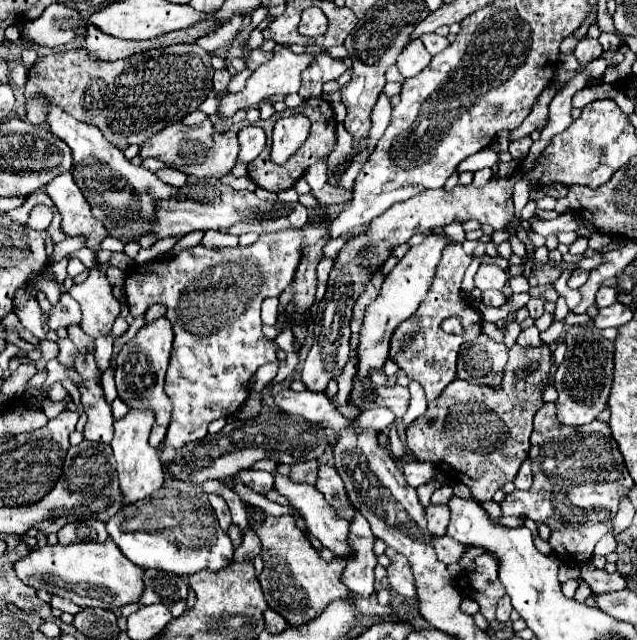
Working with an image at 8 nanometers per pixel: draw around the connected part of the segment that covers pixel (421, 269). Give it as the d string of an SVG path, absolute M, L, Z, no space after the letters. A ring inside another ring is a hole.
M432 234L422 244L412 246L410 252L386 276L378 298L366 308L366 316L364 316L364 322L360 328L360 340L358 340L358 348L356 348L356 360L358 360L356 376L358 378L362 378L362 380L368 378L372 370L380 370L384 366L384 362L388 360L390 338L392 338L394 330L398 328L400 322L408 320L418 310L420 302L424 300L426 292L432 286L442 248L446 248L446 246L448 246L448 242L446 242L444 234Z

